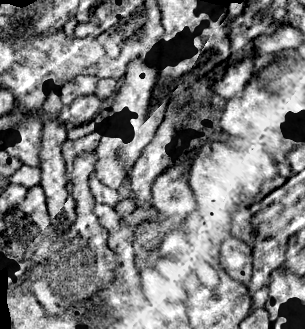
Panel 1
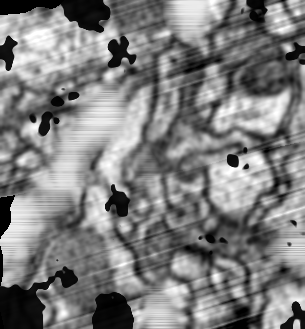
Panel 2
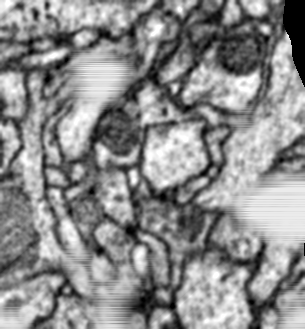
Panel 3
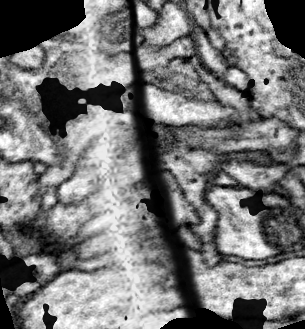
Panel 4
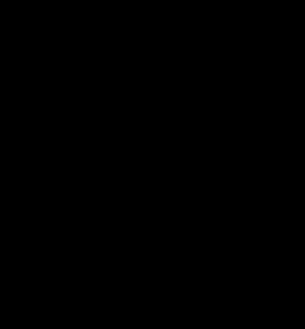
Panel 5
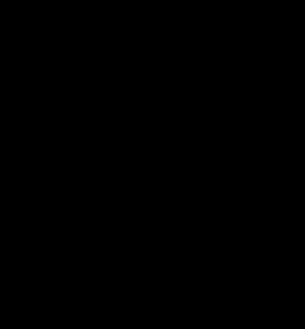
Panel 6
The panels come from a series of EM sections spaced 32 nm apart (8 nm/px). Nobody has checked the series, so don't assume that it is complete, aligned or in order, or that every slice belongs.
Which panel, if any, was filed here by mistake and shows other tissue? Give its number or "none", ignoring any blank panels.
none

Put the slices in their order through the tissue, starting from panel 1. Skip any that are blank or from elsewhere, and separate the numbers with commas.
1, 2, 4, 3

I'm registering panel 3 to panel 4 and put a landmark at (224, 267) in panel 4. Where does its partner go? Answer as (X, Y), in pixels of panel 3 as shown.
(257, 115)

